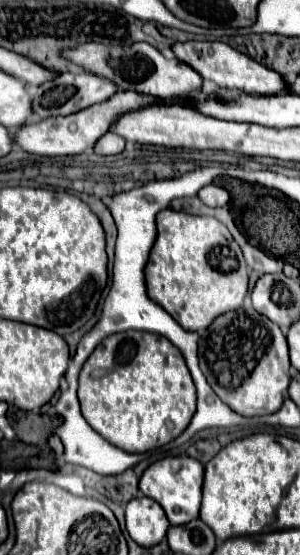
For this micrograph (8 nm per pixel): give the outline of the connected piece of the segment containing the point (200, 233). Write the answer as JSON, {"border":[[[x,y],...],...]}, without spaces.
{"border":[[[173,209],[157,215],[157,241],[145,269],[147,293],[187,331],[207,329],[213,319],[243,305],[249,275],[243,253],[227,227],[215,217],[199,217]]]}

